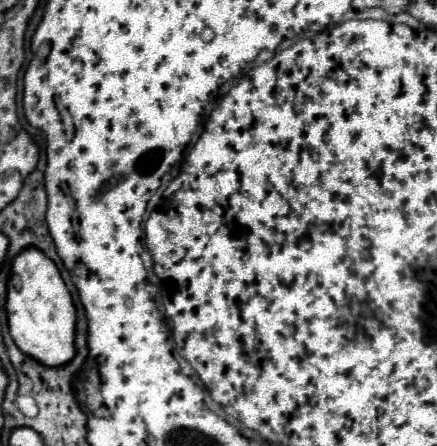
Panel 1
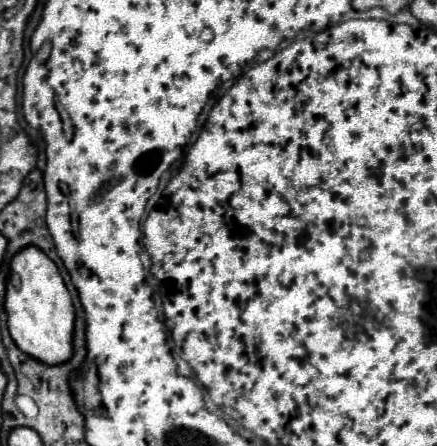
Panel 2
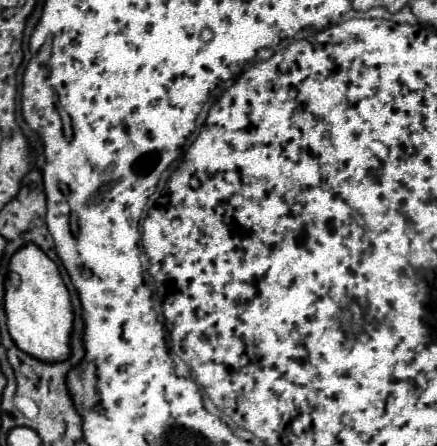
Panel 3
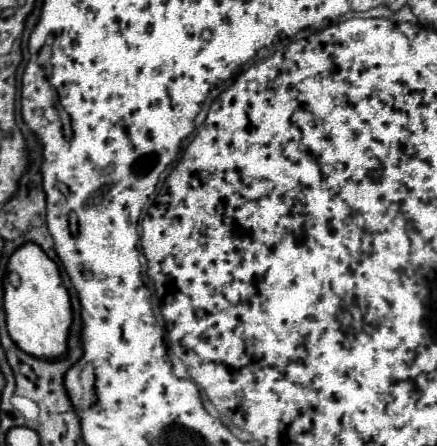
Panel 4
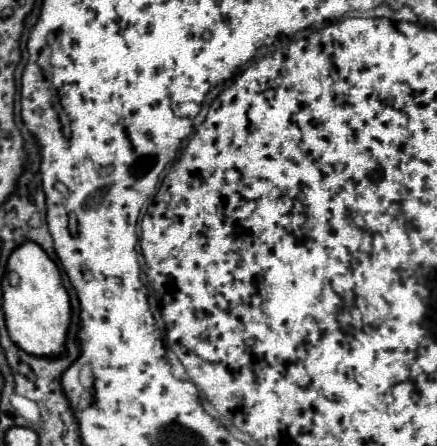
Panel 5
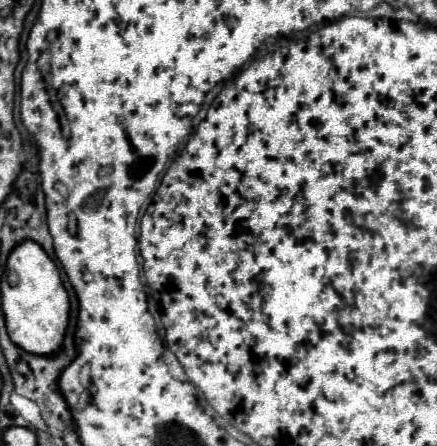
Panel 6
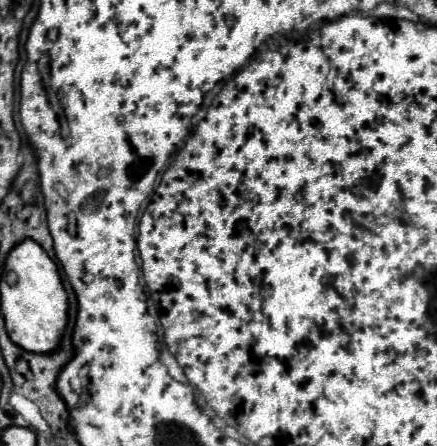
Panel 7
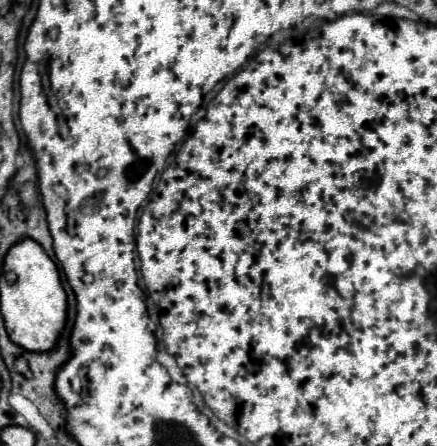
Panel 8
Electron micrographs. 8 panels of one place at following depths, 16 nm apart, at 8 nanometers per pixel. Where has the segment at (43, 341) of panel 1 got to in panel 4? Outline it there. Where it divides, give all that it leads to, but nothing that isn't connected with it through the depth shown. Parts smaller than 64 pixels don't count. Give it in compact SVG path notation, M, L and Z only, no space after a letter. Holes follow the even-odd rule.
M28 242L12 254L8 270L20 278L18 286L6 286L4 292L4 312L10 338L30 356L40 356L42 360L60 360L60 356L68 354L72 306L58 266L42 252L40 246Z

